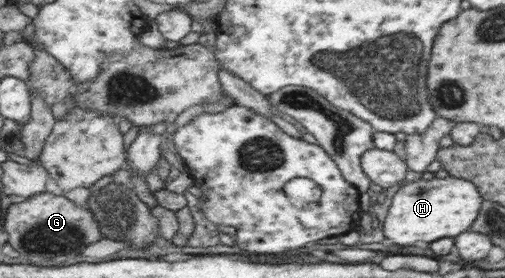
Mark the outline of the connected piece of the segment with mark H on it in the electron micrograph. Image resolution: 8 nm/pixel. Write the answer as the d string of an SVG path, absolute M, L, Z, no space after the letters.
M452 176L407 182L392 197L382 223L382 233L398 247L410 247L410 243L416 245L416 241L432 243L440 237L454 237L468 229L474 217L479 217L483 199L478 192L471 180Z

